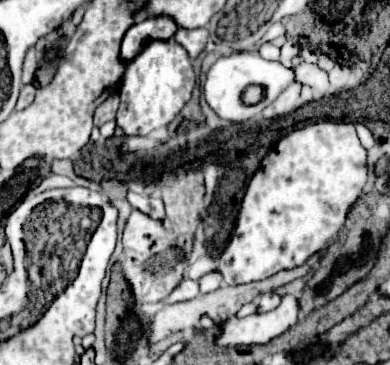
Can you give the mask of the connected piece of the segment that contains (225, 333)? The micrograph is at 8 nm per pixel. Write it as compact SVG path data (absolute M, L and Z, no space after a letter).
M285 295L282 303L272 311L259 315L253 313L245 319L227 319L221 327L217 343L225 347L269 343L273 337L285 333L297 321L299 310L298 301L290 295Z

